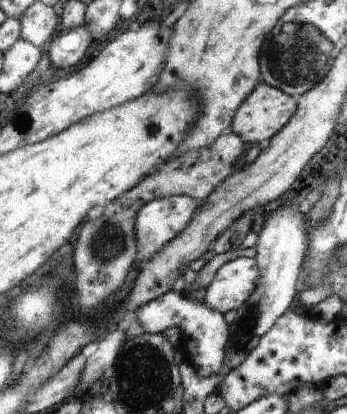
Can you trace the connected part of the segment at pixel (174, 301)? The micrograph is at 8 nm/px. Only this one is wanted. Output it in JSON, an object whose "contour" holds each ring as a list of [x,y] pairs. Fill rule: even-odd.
{"contour":[[[171,290],[159,298],[153,299],[151,303],[147,303],[144,307],[141,307],[136,312],[136,315],[147,333],[163,333],[170,326],[179,326],[182,334],[185,332],[189,336],[189,341],[191,342],[191,348],[189,350],[193,355],[192,367],[200,377],[207,378],[223,372],[225,342],[228,342],[230,338],[231,328],[227,328],[225,318],[223,318],[221,311],[207,308],[201,301],[191,300],[189,297],[185,297]]]}

